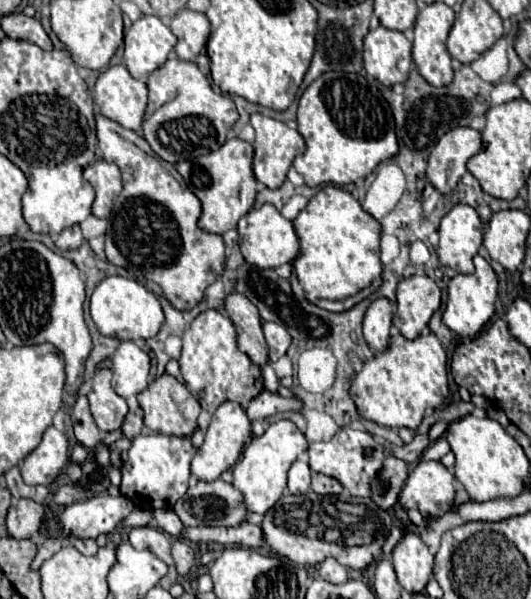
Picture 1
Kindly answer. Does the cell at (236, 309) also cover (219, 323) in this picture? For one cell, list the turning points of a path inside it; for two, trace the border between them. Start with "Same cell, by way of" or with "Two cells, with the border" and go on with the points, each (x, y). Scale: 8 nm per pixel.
Two cells, with the border (222, 310), (226, 312), (235, 326), (239, 347), (251, 357), (253, 363), (262, 366)

